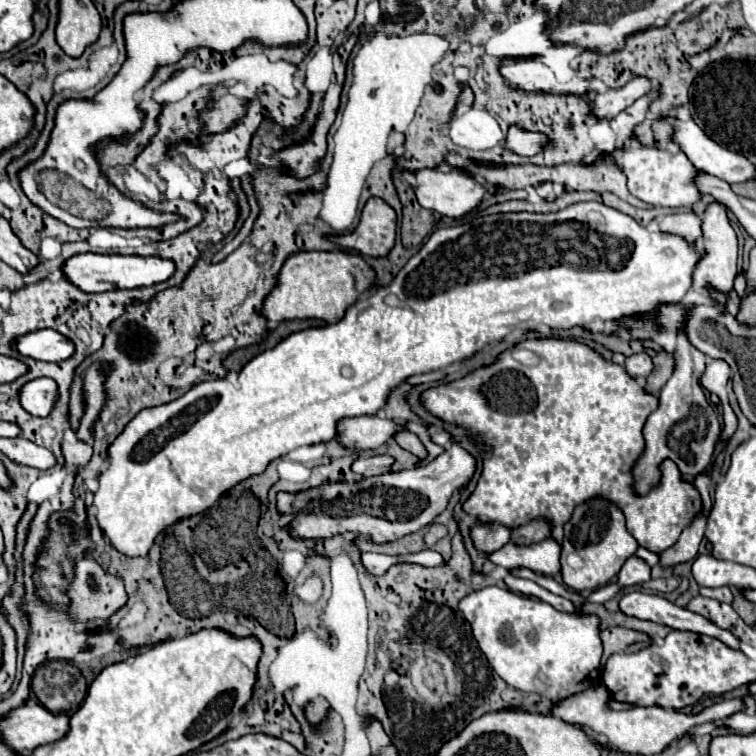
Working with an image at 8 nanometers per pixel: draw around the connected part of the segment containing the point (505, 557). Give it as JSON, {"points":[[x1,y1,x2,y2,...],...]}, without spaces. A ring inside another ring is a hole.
{"points":[[546,538,528,546,506,544,490,554,490,558,504,570,528,568,544,576,556,576,560,572,560,544,554,538]]}

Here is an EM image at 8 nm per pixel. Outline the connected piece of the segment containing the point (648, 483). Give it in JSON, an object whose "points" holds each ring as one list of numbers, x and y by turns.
{"points":[[678,330,678,346,674,350,674,374,666,382,666,386,660,390,658,396,658,408,648,416,644,426,644,440,646,448,638,456,638,460,632,466,632,490,638,496,646,496,652,488,656,488,662,480,660,464,664,460,672,460,684,482,694,482,698,474,702,474,708,464,712,462,712,454,716,448,716,440,722,432,716,410,708,404,704,390,700,386,700,376,704,372,706,356,694,348,684,334,684,330]]}

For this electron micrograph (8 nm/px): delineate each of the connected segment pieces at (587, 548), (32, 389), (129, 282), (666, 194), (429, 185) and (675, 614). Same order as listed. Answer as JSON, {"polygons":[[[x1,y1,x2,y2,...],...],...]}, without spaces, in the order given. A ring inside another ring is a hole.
{"polygons":[[[592,498,578,504,572,512,572,518,564,524,562,540,562,578,564,584,572,590,596,590,604,586,612,576,616,576,626,562,638,550,636,538,626,530,624,512,606,498],[574,550,574,560,580,564,570,566,568,554]],[[50,378,32,380,20,390,20,404,34,416,48,416,58,398,58,386]],[[76,254,64,264,66,278,80,286,84,292,108,292,118,288,144,288,158,282,166,282,176,272,174,260,158,256,122,256,122,254]],[[672,141,668,143,668,150,626,142,622,148,622,156,620,158,616,156,614,162,628,176,630,192,636,198,640,198,640,200,644,200,652,206,666,206,666,208,682,208,684,206,684,208,690,208,702,196,696,182,694,182,696,176,698,176,698,170,686,158,686,154,680,147]],[[418,170,416,196,418,202,442,216,462,218,464,214,478,208,486,198,486,188,470,174,464,172,440,172,440,170]],[[628,592,620,598,620,612,632,618,650,620,656,624,666,624,674,630,688,630,696,634,706,634,712,638,718,638,726,646,732,646,734,650,740,648,740,640,728,632,720,630,718,626,712,626,706,618,700,618,698,614,692,614,690,610,684,610,670,600,658,596,658,594,646,594,646,592]]]}

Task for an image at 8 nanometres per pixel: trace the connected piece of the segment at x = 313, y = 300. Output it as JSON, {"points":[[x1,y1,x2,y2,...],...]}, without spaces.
{"points":[[300,252,294,254,280,272,278,286,264,300,264,316,270,322,280,320,304,320,318,318,324,322,340,322,348,310,356,302,356,298,370,290,376,282,376,272,368,266,368,262,360,254,350,252]]}

